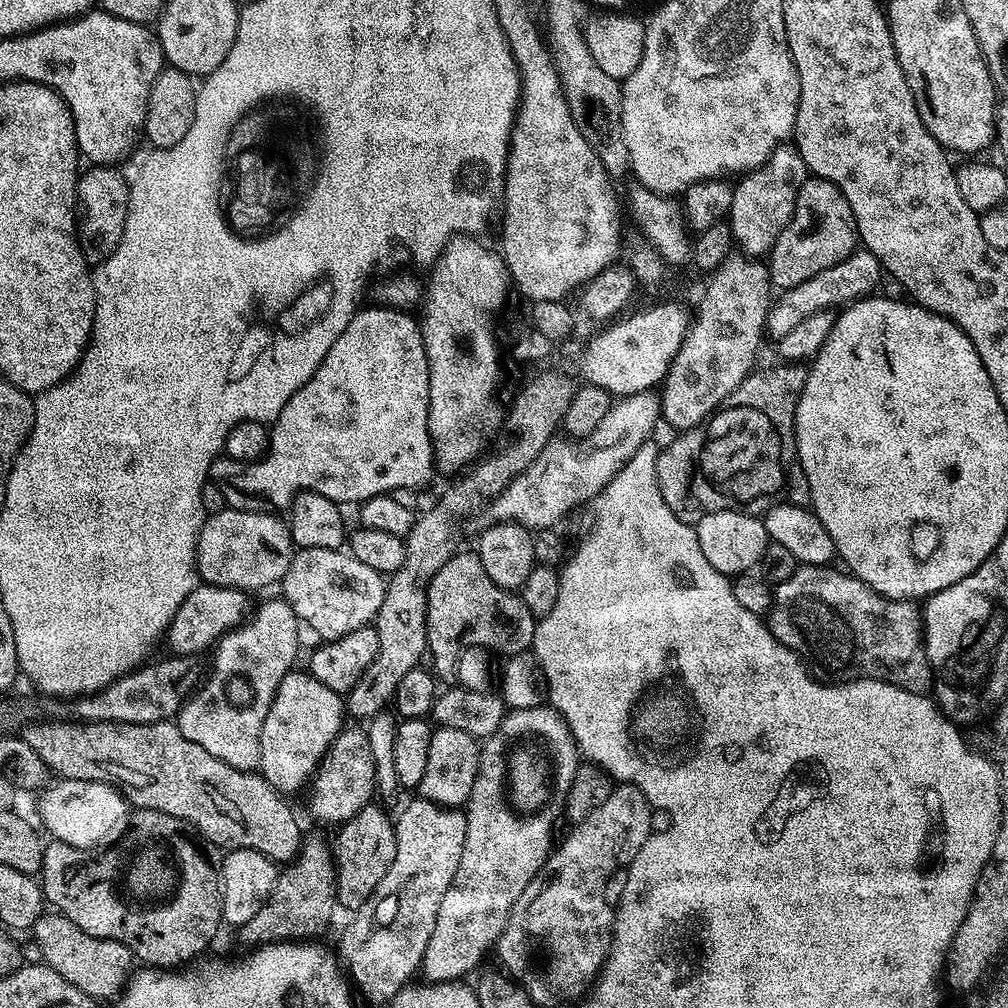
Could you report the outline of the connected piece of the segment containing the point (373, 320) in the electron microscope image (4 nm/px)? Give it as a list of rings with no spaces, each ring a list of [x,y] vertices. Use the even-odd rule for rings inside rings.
[[[387,306],[379,307],[380,308],[361,307],[359,311],[357,311],[356,315],[352,317],[352,321],[346,326],[346,330],[342,330],[342,334],[338,334],[338,342],[334,342],[334,346],[330,346],[330,354],[326,354],[326,358],[322,358],[322,366],[318,366],[318,370],[314,370],[314,374],[308,379],[306,386],[302,386],[294,394],[294,398],[290,398],[290,402],[286,402],[282,414],[278,414],[278,418],[274,422],[274,452],[276,448],[276,460],[257,458],[251,462],[245,462],[242,460],[233,460],[231,456],[221,454],[212,461],[212,465],[208,471],[208,480],[216,484],[218,490],[222,490],[222,498],[226,498],[229,508],[240,508],[244,512],[271,513],[280,510],[276,508],[288,510],[291,509],[292,499],[294,499],[301,490],[317,492],[326,498],[336,501],[336,503],[341,506],[347,506],[347,504],[356,506],[375,496],[395,493],[397,488],[423,489],[423,484],[426,483],[431,476],[434,476],[432,439],[428,433],[430,370],[428,369],[426,346],[422,342],[420,325],[417,317],[415,315],[412,317],[412,314],[409,314],[407,311]]]

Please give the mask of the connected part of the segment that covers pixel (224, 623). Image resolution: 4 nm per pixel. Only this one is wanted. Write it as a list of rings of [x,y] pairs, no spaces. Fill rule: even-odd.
[[[201,583],[178,606],[178,614],[174,614],[172,623],[168,625],[166,641],[173,653],[178,656],[195,656],[204,654],[204,651],[211,649],[219,642],[226,633],[233,628],[239,628],[245,623],[244,607],[250,600],[249,593],[241,588],[223,588],[213,584]]]

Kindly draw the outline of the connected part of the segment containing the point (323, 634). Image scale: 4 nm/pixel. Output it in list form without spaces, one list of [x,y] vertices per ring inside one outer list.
[[[328,547],[297,549],[280,583],[283,599],[294,610],[297,619],[309,625],[324,642],[367,627],[382,606],[386,588],[383,573],[363,565],[347,551]]]

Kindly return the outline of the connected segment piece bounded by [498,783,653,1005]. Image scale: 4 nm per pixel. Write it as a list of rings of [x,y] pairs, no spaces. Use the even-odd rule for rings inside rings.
[[[621,783],[613,787],[610,798],[602,802],[564,841],[555,845],[540,873],[522,890],[518,902],[514,902],[512,913],[498,941],[500,960],[503,967],[519,983],[528,989],[529,996],[537,1005],[547,1000],[568,1000],[576,996],[588,983],[597,979],[612,945],[614,927],[614,908],[604,897],[608,888],[608,879],[616,871],[631,864],[633,858],[642,850],[642,846],[652,835],[652,810],[648,799],[633,784]]]

